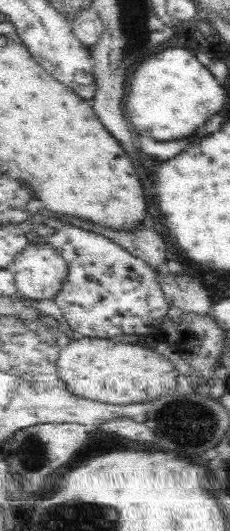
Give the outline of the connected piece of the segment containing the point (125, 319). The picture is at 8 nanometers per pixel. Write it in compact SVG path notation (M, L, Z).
M34 203L23 206L27 210L35 208L33 218L27 220L34 226L30 236L41 237L41 242L51 245L67 261L66 281L63 282L60 293L53 298L63 323L71 328L77 337L99 337L113 340L125 338L139 340L151 346L165 341L163 336L165 327L163 323L161 325L161 321L167 315L171 304L167 302L159 283L157 283L157 269L135 255L129 254L122 246L102 234L83 230L78 226L63 224L52 216L41 216L36 212L36 207L37 205Z

